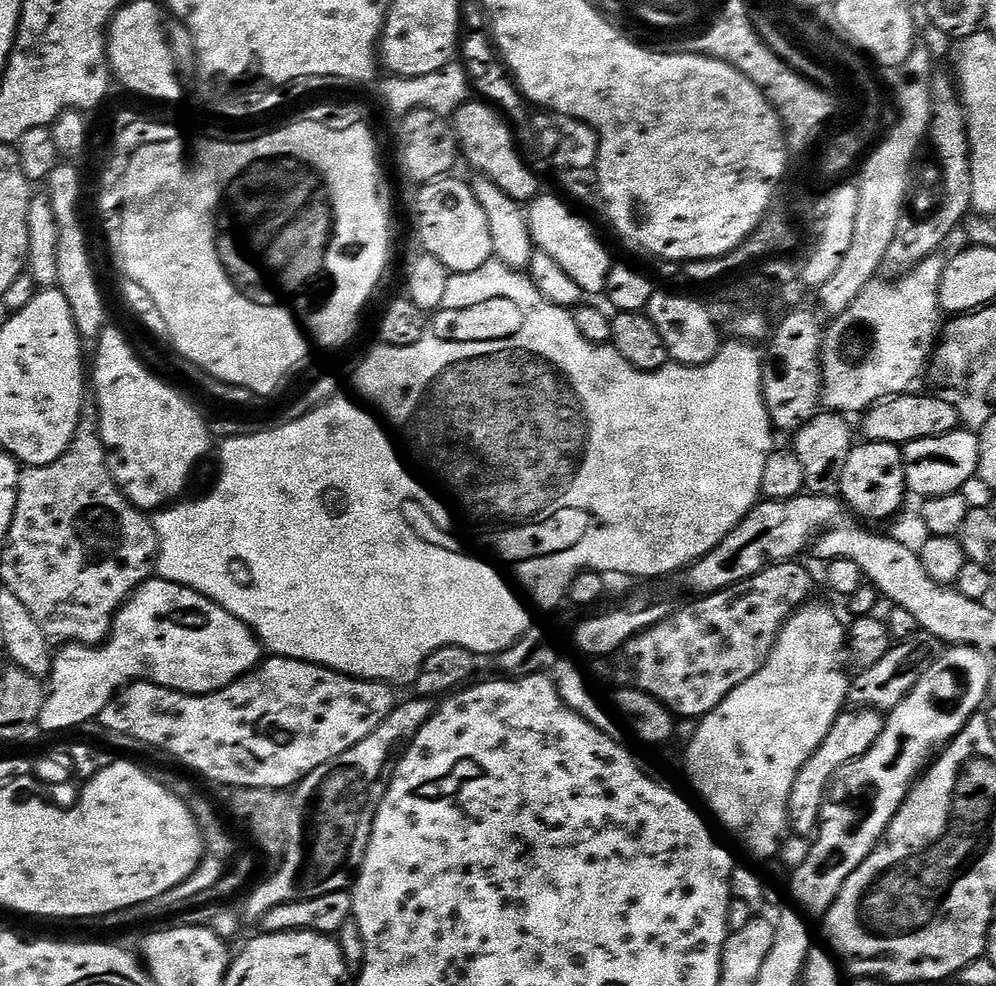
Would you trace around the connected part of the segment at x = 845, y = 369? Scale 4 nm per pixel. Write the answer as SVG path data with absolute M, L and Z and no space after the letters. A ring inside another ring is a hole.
M928 256L902 276L871 280L850 310L835 316L832 325L823 329L820 387L825 409L860 414L880 400L903 396L911 389L924 363L929 363L942 328L938 298L946 263L942 257Z

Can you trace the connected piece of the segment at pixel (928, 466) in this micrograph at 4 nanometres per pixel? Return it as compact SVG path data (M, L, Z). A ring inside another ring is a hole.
M957 430L942 434L942 438L918 438L918 442L903 445L904 473L908 483L907 491L919 498L945 496L967 489L978 470L980 438L975 431Z

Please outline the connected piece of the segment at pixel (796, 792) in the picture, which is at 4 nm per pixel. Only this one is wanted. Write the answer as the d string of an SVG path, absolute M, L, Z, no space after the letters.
M849 707L840 713L839 718L830 726L830 734L818 746L818 750L802 766L798 778L792 787L792 793L788 799L788 823L791 831L800 836L811 837L820 827L820 811L824 805L824 793L828 791L834 774L842 766L846 766L854 758L866 754L874 742L878 742L878 734L884 729L885 713L877 708Z

